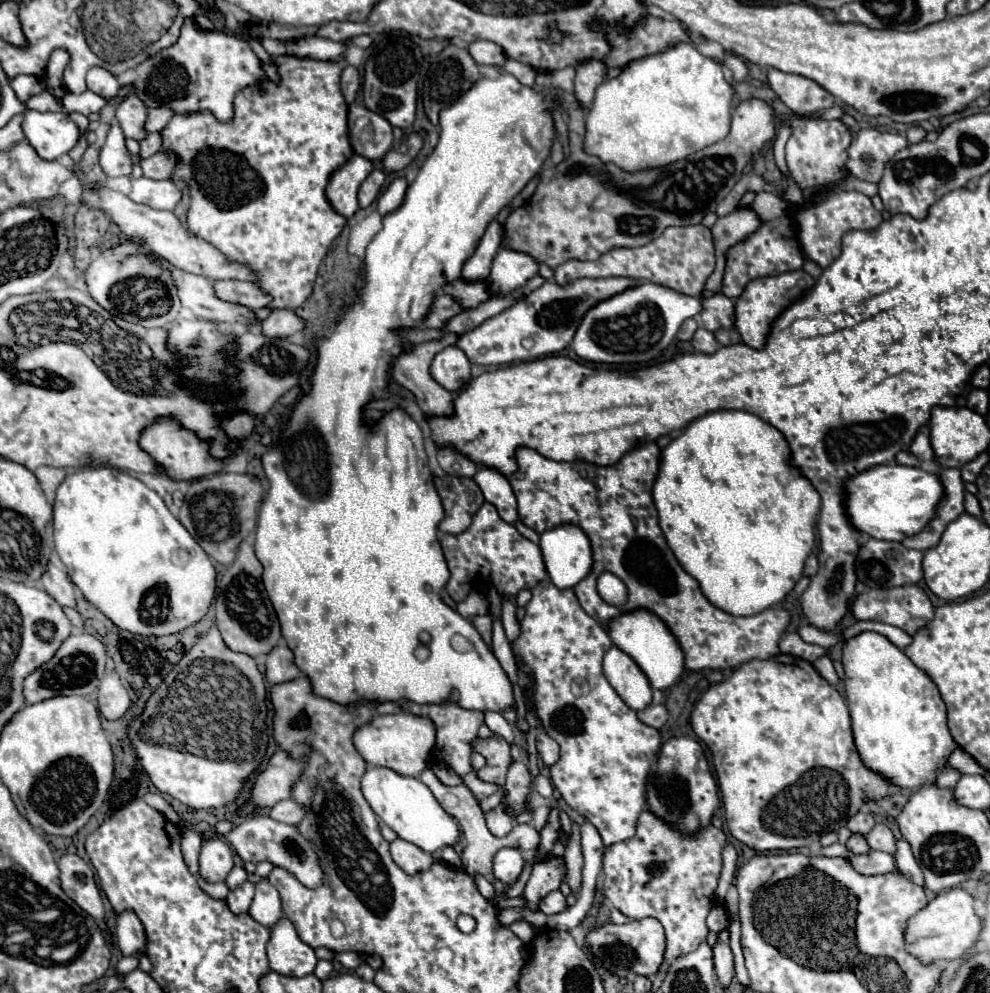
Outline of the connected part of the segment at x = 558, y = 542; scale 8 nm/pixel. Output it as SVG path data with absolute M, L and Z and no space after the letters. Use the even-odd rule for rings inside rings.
M577 525L553 527L553 529L545 531L545 533L541 533L539 547L541 547L541 553L543 553L547 573L549 573L555 587L571 589L591 573L591 565L593 565L591 541L589 541L589 537L585 535L585 531L581 527L577 527Z

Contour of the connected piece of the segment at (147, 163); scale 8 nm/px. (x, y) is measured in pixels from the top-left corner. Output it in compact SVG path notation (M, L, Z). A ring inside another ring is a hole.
M155 153L153 157L149 159L143 159L141 161L141 169L143 169L143 175L147 179L167 179L171 177L173 173L173 167L175 167L175 155L169 155L169 153Z

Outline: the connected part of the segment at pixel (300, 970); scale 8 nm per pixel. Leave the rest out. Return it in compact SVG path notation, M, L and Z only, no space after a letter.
M283 917L271 929L271 939L267 943L267 957L271 969L287 977L311 975L317 965L315 951L299 939L293 923L287 917Z

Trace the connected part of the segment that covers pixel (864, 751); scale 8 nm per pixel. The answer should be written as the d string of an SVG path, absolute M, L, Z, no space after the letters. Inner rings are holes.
M865 631L843 645L843 667L847 679L847 703L851 713L853 739L863 765L899 789L915 791L921 785L935 783L937 773L947 765L953 749L957 749L957 743L947 727L947 707L937 685L887 637L871 631Z

